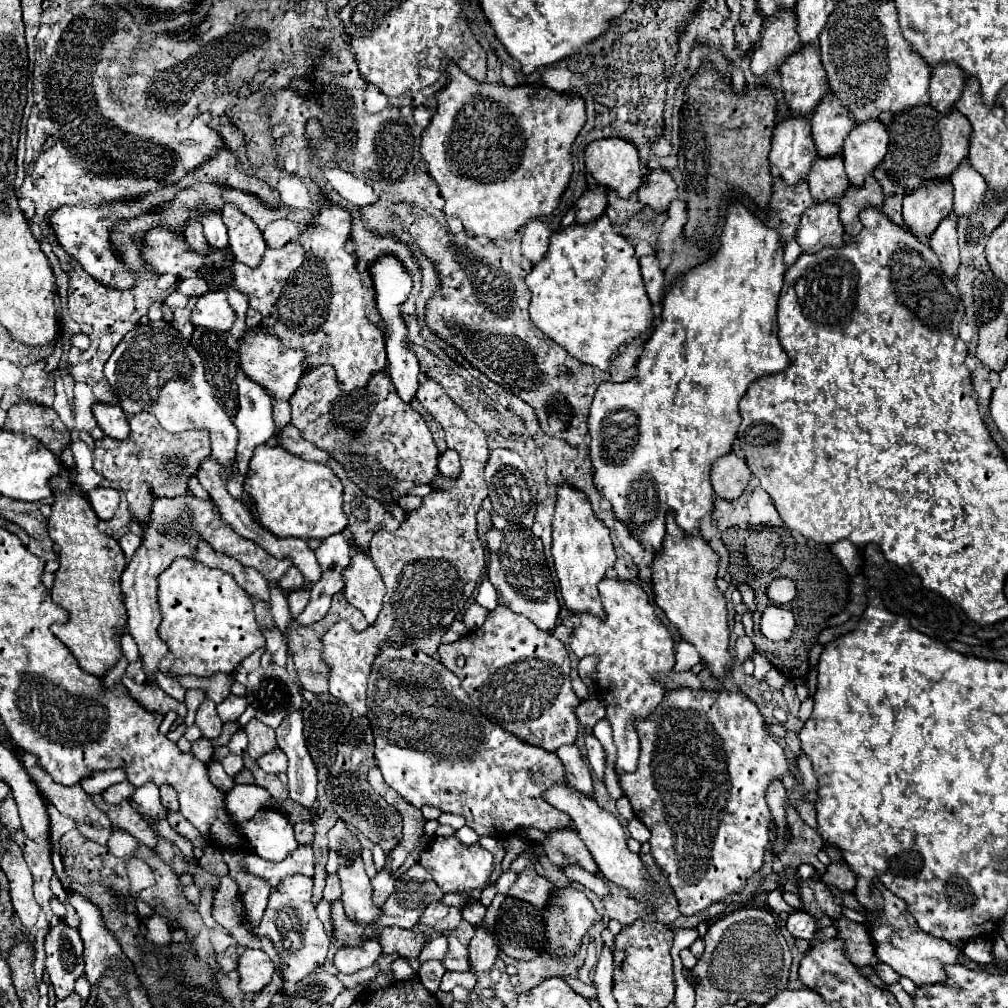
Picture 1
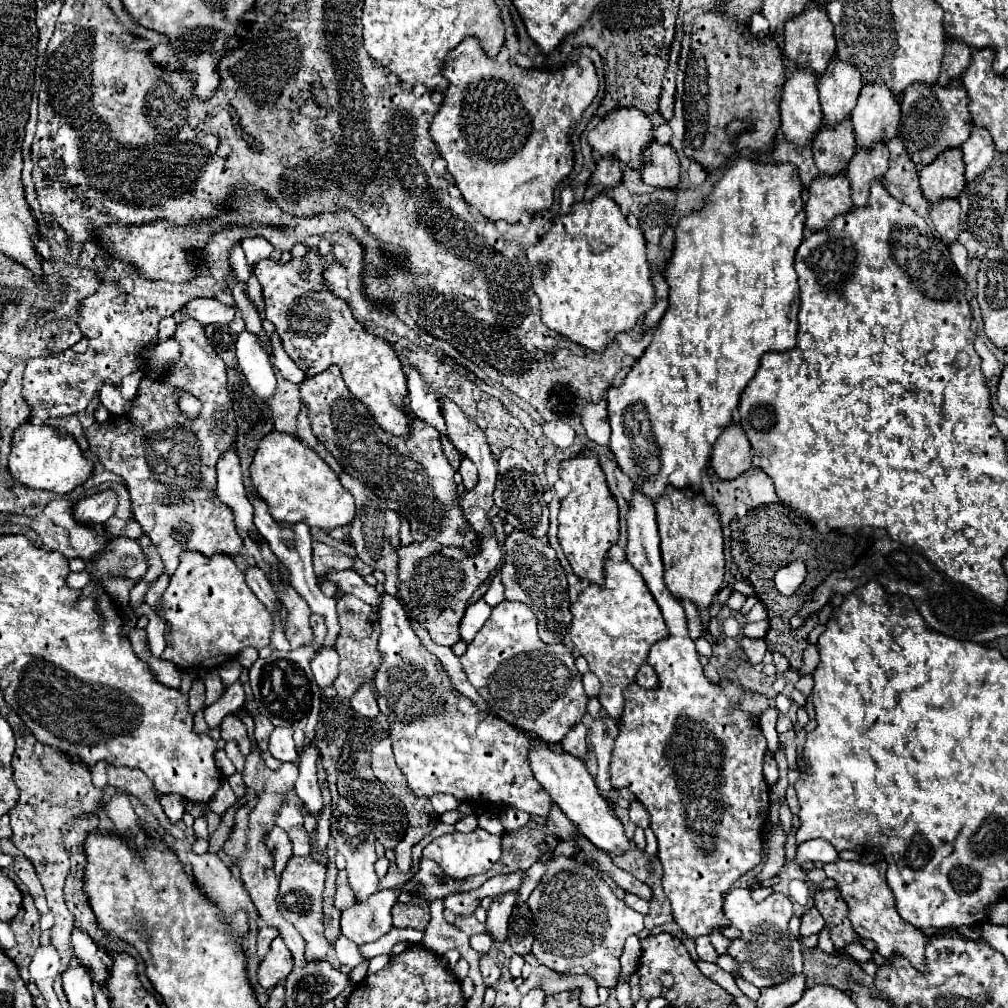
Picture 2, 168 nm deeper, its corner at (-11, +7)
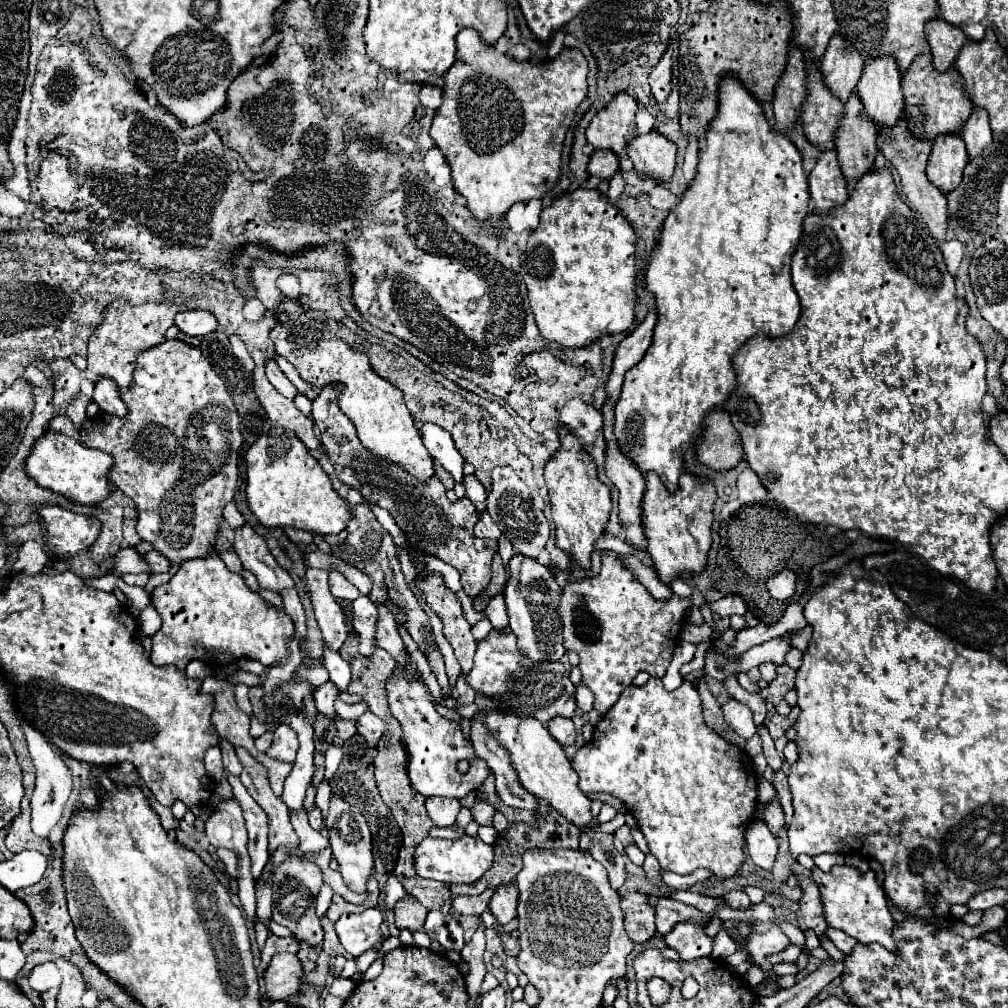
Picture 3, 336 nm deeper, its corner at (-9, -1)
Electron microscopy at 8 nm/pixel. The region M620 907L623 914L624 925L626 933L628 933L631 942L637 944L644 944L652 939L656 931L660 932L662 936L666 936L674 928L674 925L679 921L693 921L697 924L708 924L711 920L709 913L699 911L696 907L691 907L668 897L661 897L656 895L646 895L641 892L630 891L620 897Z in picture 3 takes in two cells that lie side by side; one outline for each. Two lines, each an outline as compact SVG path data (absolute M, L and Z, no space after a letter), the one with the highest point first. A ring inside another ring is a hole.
M630 891L620 897L626 933L631 942L644 944L657 931L653 906L649 905L646 894Z
M647 895L649 905L653 906L655 914L655 925L662 936L666 936L679 921L693 921L697 924L708 924L711 920L709 913L699 911L696 907L691 907L668 897Z

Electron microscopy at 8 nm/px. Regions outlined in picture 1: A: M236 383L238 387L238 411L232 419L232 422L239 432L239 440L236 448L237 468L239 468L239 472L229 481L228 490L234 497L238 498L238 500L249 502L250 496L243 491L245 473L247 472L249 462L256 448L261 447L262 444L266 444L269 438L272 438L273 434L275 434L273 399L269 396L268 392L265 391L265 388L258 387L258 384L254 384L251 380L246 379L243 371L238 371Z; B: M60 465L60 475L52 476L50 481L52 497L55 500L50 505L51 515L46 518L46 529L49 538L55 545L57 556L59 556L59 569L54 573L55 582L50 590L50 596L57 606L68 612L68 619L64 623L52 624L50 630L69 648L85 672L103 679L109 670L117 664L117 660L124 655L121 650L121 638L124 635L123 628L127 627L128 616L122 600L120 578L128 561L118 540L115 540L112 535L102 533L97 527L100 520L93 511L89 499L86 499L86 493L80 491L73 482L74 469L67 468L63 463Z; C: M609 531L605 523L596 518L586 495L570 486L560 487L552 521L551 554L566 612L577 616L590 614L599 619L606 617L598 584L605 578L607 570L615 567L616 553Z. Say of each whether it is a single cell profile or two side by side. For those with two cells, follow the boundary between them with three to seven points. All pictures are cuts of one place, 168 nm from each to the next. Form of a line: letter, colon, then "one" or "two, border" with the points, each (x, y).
A: one
B: one
C: one

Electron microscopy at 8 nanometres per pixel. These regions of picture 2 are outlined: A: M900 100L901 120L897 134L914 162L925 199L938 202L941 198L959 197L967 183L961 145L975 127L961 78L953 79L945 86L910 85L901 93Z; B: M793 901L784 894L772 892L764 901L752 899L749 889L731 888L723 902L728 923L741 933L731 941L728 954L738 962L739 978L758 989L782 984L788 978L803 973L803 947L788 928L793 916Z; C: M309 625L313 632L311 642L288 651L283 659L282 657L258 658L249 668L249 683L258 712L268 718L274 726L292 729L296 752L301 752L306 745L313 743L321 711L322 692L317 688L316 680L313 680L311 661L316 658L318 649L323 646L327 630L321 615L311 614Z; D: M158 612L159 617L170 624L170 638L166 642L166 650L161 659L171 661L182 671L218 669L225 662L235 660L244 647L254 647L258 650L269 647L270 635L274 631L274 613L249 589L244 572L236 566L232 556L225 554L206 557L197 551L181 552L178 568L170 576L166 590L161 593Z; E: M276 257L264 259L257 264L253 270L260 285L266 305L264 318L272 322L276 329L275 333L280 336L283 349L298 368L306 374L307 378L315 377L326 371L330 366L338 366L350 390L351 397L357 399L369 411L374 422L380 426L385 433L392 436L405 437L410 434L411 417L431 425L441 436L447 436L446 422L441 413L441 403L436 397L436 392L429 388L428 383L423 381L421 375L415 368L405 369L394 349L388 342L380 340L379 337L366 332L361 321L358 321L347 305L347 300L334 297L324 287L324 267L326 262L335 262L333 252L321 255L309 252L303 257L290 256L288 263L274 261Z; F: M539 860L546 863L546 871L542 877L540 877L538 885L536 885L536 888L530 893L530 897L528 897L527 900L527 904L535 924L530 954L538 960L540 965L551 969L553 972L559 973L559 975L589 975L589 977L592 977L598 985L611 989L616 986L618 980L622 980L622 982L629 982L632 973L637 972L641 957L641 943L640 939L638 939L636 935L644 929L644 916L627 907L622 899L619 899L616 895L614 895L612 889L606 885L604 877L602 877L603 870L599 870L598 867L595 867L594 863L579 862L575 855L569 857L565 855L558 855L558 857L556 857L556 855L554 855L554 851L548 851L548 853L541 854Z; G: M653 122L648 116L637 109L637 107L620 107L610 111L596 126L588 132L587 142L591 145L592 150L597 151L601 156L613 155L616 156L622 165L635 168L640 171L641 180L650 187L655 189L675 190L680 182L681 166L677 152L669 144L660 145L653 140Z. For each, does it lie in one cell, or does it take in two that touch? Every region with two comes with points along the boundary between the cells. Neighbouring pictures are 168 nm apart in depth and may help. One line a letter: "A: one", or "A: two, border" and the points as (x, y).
A: two, border (960, 148), (945, 148), (918, 172)
B: one
C: one
D: one
E: two, border (406, 369), (407, 394), (405, 401), (410, 417)
F: two, border (635, 935), (629, 936), (624, 942), (619, 959), (619, 979)
G: two, border (652, 140), (641, 150), (643, 163), (640, 170)

